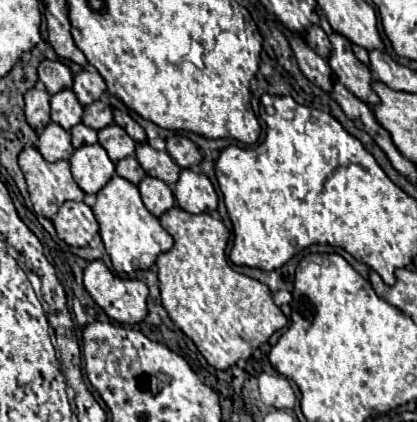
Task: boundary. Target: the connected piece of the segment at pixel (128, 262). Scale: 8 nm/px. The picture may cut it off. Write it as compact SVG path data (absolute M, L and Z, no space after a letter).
M113 176L109 184L97 194L93 214L101 226L101 238L107 254L111 256L113 270L119 276L133 276L137 270L149 270L159 254L165 254L173 248L171 234L159 224L143 204L139 188L121 176Z

